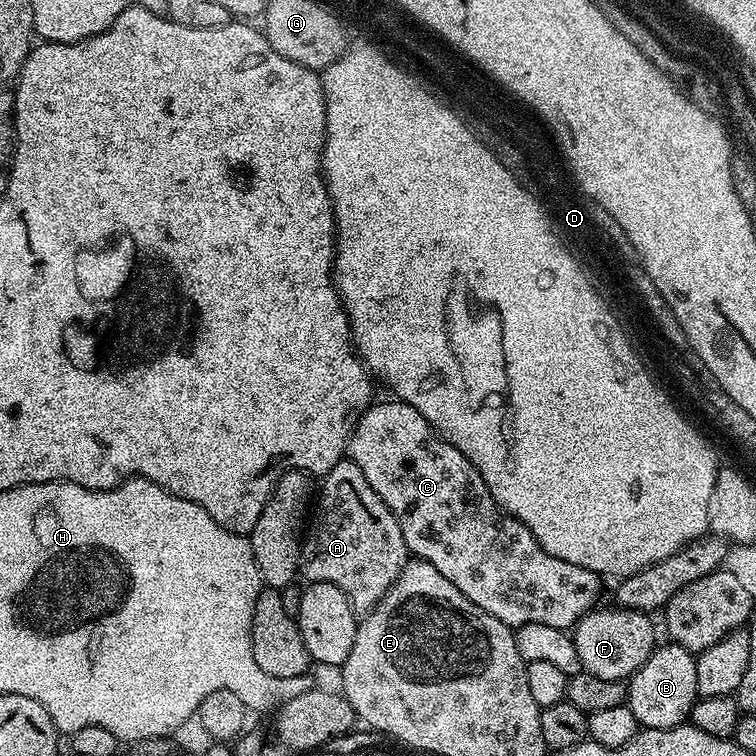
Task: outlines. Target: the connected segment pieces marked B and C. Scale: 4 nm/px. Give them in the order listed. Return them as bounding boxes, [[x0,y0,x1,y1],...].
[[626,643,698,729],[346,398,602,630]]

